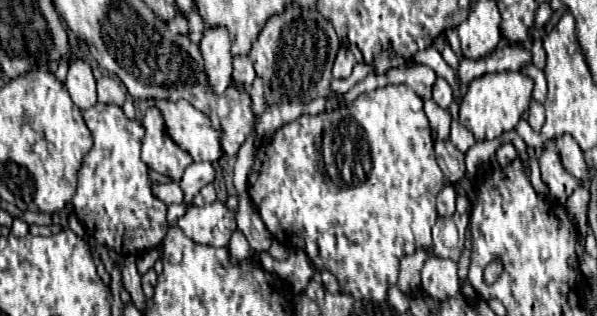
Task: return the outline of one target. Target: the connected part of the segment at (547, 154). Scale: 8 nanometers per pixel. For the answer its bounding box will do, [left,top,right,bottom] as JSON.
[539,145,579,203]

